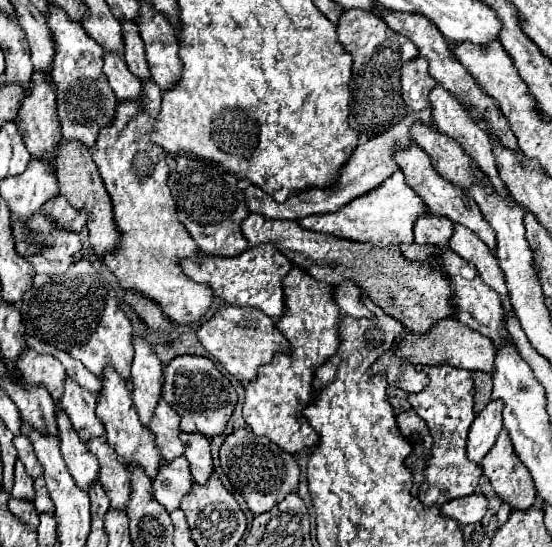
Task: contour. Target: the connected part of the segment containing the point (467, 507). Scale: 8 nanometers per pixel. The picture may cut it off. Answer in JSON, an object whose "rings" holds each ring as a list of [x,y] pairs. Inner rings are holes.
{"rings":[[[473,493],[469,497],[459,497],[457,501],[447,501],[439,509],[443,517],[455,519],[461,525],[479,523],[487,513],[487,499],[481,493]]]}

